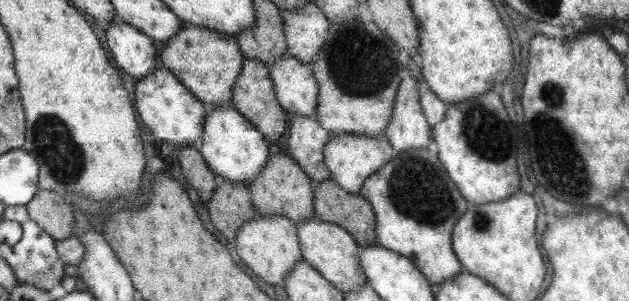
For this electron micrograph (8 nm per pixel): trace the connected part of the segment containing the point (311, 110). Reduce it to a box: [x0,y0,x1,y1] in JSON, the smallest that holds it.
[270,53,318,117]

